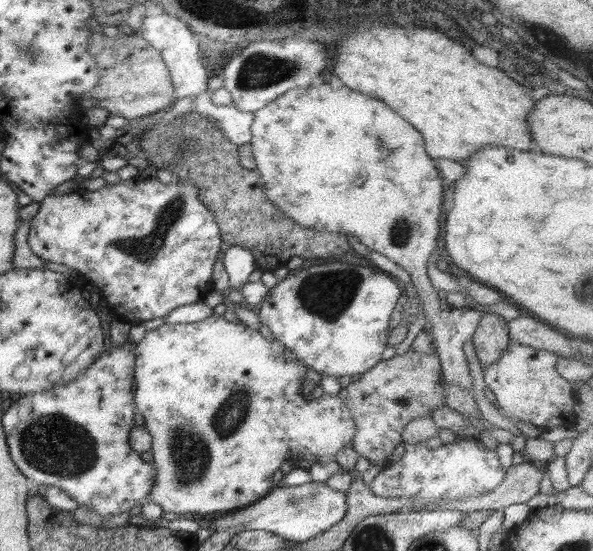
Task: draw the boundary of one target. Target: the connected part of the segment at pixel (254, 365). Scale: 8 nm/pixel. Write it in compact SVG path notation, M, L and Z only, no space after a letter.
M217 314L193 323L172 324L165 322L155 329L145 331L141 340L136 343L132 351L134 355L133 402L136 412L143 417L143 427L147 430L151 440L151 467L154 471L153 482L147 492L147 500L159 505L165 513L205 515L223 511L232 511L251 505L258 499L265 497L272 488L271 476L279 469L283 461L295 462L301 455L312 455L319 464L333 462L337 452L349 448L355 435L355 425L351 411L341 403L337 395L322 394L318 399L305 399L301 393L301 384L305 378L306 365L297 356L277 340L268 340L259 330L247 327L241 322L229 322Z

